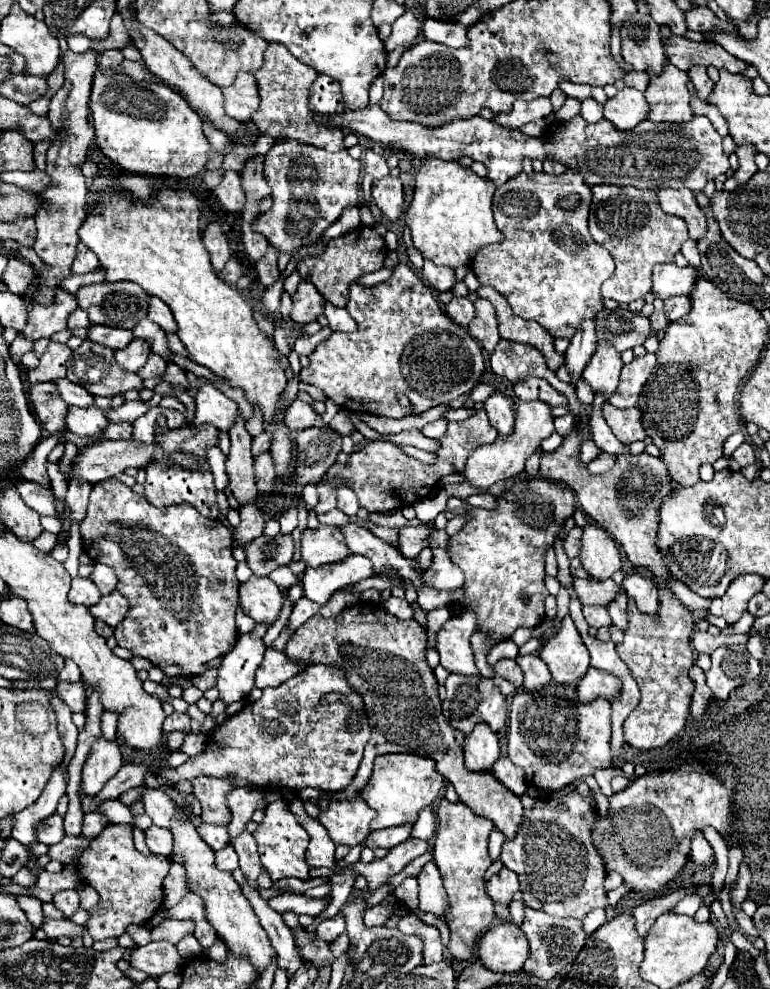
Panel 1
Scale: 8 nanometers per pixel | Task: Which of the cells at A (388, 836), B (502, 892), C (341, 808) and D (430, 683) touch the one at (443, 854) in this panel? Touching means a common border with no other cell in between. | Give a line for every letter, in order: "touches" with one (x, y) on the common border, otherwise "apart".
A: apart
B: touches (487, 893)
C: apart
D: touches (478, 813)

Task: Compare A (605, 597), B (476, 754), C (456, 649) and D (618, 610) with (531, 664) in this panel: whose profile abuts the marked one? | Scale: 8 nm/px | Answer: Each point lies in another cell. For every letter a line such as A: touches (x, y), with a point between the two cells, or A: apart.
A: apart
B: apart
C: apart
D: apart

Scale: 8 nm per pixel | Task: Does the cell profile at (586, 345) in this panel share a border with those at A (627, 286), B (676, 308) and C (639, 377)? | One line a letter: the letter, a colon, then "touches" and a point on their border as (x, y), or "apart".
A: apart
B: apart
C: apart

